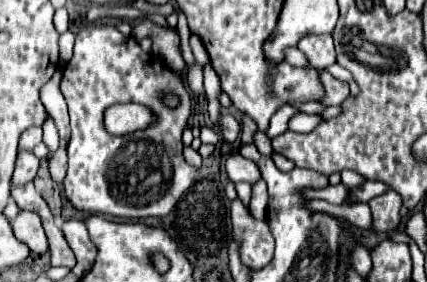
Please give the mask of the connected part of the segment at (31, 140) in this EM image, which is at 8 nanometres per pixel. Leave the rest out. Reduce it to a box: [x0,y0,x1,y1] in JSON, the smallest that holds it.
[19,128,41,150]

